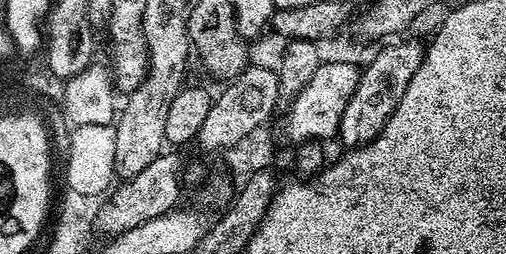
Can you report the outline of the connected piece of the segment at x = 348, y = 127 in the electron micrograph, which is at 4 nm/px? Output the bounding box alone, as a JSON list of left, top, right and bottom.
[337,41,425,149]

